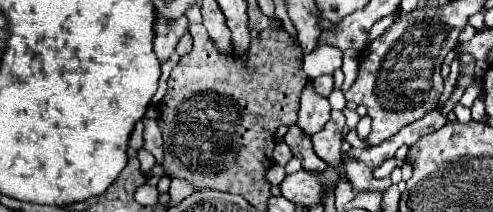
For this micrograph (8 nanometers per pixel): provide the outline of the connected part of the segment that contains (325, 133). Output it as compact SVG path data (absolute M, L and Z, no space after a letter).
M331 112L331 120L325 124L325 128L315 134L313 140L313 150L315 154L327 162L329 166L333 166L339 176L343 176L343 166L341 166L341 142L343 142L343 128L345 128L345 116L343 112Z

